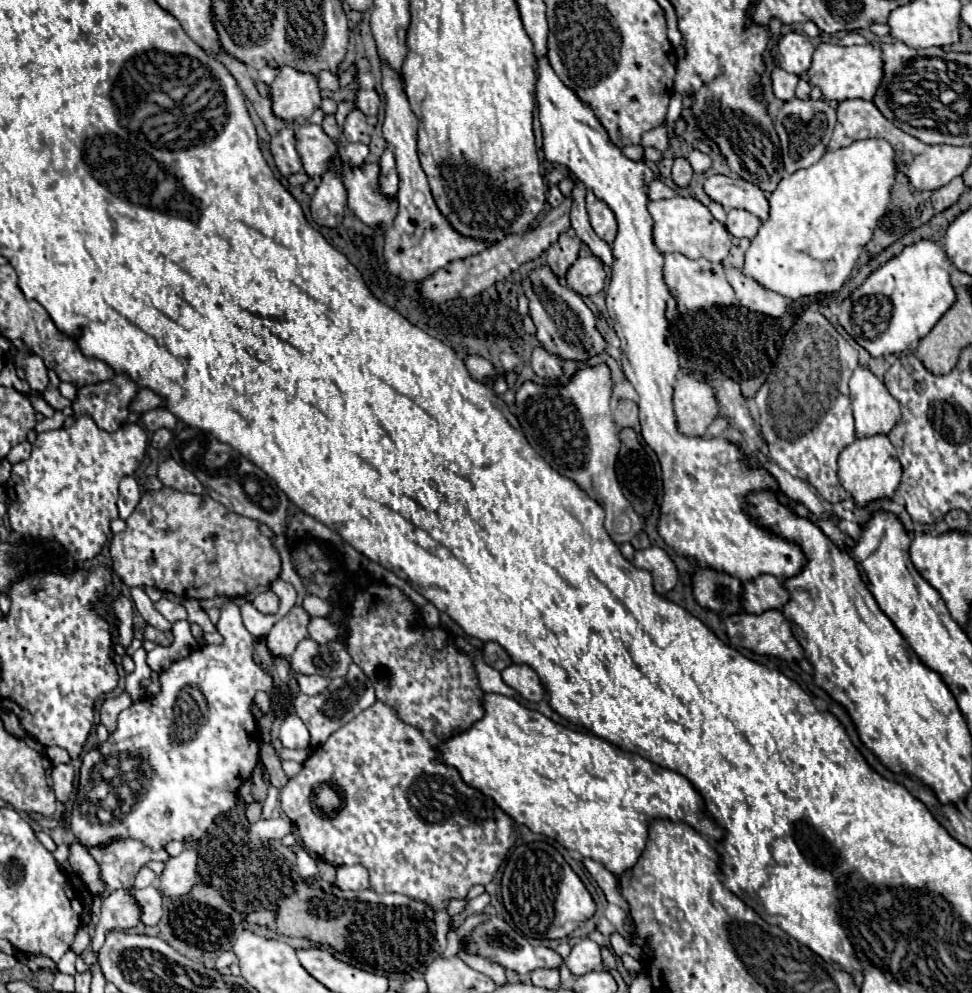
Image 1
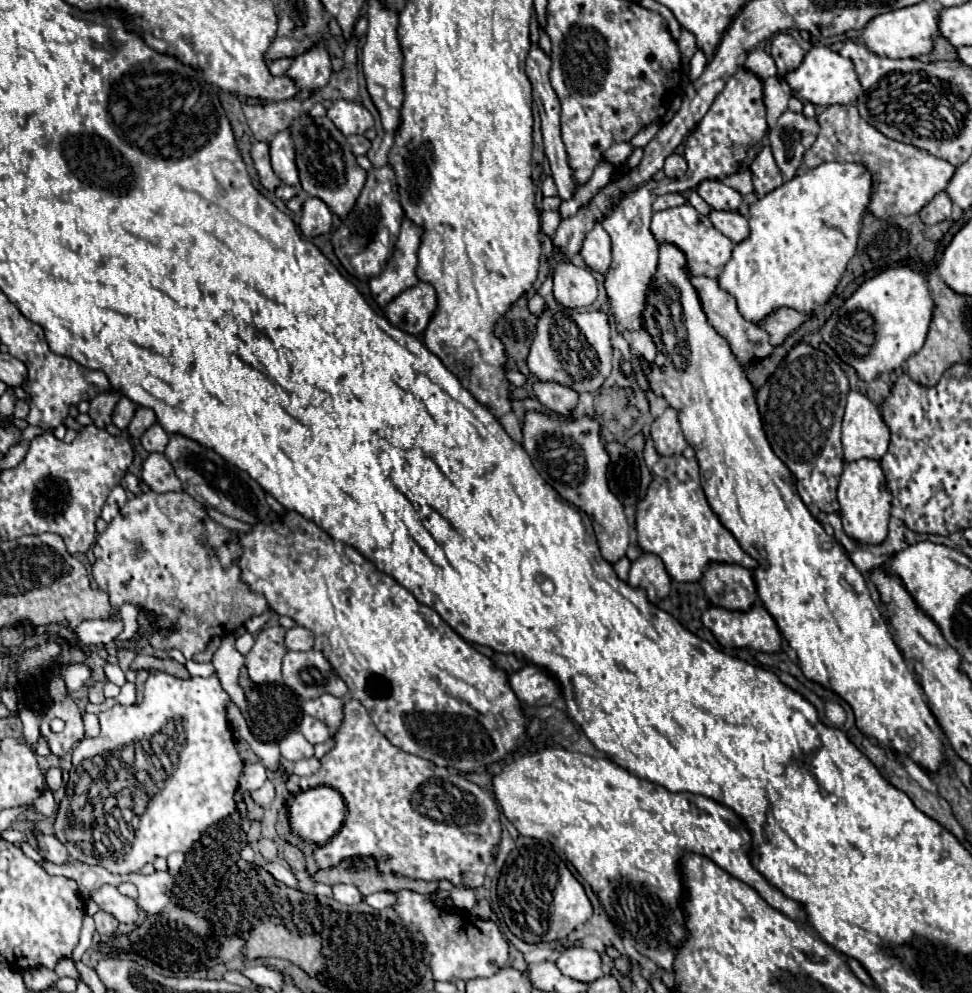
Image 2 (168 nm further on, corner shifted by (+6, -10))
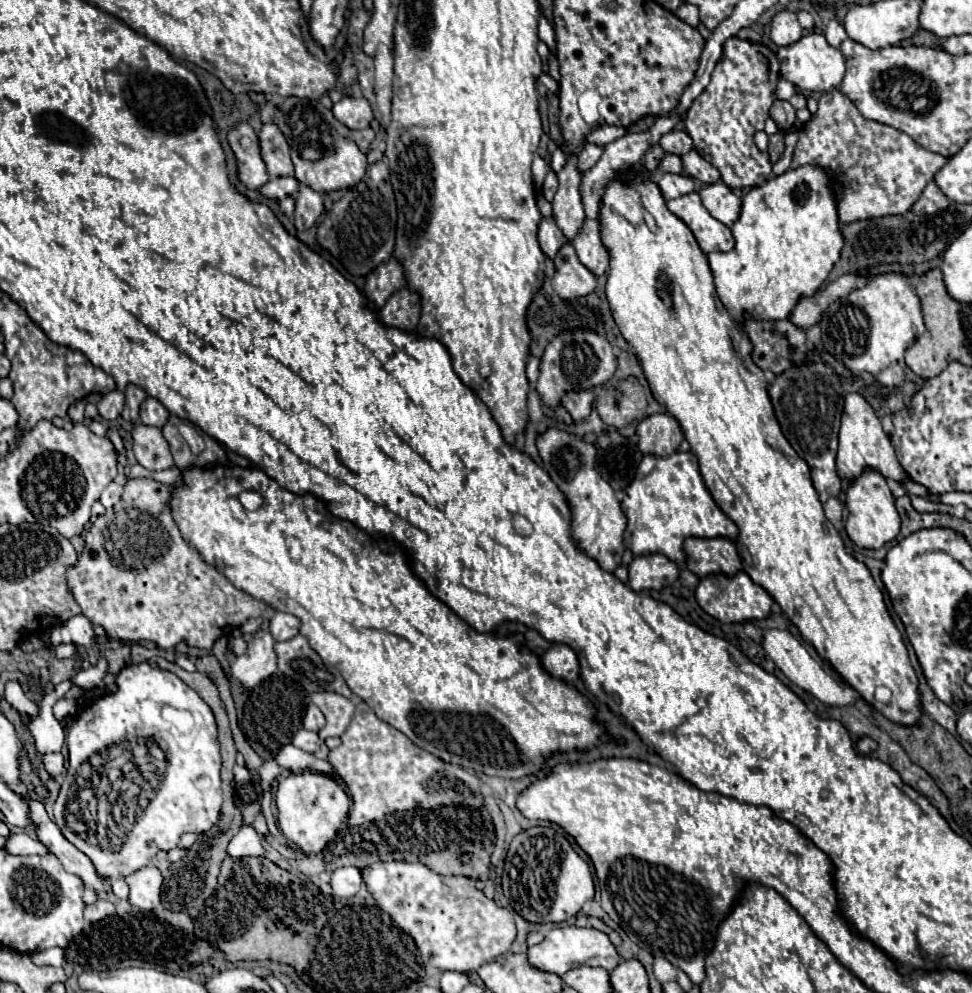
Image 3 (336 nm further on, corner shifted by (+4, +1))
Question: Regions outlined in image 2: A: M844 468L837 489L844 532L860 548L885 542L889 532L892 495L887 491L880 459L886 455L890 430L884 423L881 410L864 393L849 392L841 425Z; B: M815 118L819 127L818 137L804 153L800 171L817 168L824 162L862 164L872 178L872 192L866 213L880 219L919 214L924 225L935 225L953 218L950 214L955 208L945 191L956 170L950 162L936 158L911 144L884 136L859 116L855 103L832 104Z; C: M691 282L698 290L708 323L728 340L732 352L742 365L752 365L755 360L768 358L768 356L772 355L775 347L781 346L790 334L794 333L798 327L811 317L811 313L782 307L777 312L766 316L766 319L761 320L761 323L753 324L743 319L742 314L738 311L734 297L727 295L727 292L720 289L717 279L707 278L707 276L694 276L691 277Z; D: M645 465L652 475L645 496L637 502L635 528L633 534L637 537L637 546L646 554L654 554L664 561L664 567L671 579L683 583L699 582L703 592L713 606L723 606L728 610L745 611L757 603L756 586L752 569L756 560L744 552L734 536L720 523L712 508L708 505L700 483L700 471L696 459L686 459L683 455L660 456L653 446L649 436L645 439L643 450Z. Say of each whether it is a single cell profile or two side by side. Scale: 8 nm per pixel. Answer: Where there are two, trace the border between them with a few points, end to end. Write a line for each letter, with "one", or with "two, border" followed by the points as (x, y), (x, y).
A: two, border (878, 461), (861, 458), (845, 462)
B: two, border (944, 191), (940, 191), (919, 213)
C: two, border (756, 325), (759, 325), (768, 333), (769, 341), (774, 347)
D: two, border (750, 571), (738, 563), (710, 561), (704, 567), (699, 581)

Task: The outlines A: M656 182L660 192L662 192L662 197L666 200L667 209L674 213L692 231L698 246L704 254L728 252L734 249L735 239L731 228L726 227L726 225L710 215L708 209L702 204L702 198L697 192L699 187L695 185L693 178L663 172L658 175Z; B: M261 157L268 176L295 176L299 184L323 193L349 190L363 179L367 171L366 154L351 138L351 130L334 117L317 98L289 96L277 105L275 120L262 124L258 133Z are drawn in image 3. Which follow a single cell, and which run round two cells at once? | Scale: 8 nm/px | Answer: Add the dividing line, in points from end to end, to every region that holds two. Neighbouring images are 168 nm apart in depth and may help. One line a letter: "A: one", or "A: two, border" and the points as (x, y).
A: two, border (696, 191), (687, 192), (666, 200)
B: two, border (274, 121), (287, 142), (295, 175)

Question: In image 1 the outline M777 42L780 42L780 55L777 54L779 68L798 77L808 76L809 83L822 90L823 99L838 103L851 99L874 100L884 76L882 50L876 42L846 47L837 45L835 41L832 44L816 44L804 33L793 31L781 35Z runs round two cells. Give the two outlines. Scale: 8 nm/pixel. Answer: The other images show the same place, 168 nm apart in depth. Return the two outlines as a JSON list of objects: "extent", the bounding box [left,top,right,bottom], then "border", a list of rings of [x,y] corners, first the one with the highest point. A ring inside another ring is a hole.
[{"extent":[777,31,816,77],"border":[[[793,31],[781,35],[777,42],[780,42],[778,44],[780,55],[777,54],[779,68],[798,77],[807,76],[812,65],[816,42],[804,33],[798,34]]]},{"extent":[807,41,884,101],"border":[[[835,41],[832,44],[816,44],[812,65],[807,73],[809,83],[820,88],[823,99],[836,101],[862,99],[873,101],[884,76],[884,60],[882,50],[876,42],[866,44],[840,46]]]}]

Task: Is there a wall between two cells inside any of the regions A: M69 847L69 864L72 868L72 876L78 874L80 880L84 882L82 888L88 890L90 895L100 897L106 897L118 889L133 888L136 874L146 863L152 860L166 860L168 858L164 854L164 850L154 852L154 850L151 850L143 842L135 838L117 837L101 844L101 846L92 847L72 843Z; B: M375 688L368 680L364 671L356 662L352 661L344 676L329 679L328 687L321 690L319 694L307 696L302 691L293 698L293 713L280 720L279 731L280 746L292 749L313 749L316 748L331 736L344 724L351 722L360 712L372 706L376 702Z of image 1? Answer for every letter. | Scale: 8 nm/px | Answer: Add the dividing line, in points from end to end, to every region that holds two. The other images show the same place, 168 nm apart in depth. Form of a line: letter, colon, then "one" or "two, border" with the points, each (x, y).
A: two, border (87, 847), (86, 850), (95, 861), (105, 883), (103, 896)
B: two, border (294, 712), (307, 729), (308, 746), (310, 748)

